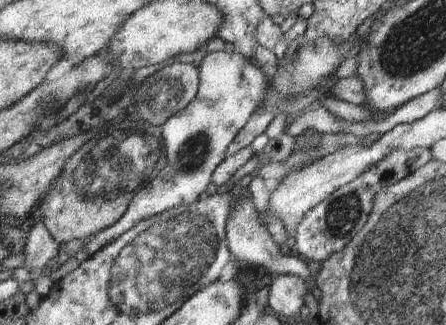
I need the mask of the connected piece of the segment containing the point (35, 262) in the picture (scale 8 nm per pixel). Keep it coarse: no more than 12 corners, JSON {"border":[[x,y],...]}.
{"border":[[43,219],[27,233],[23,267],[41,298],[54,283],[45,265],[58,255],[60,244]]}

